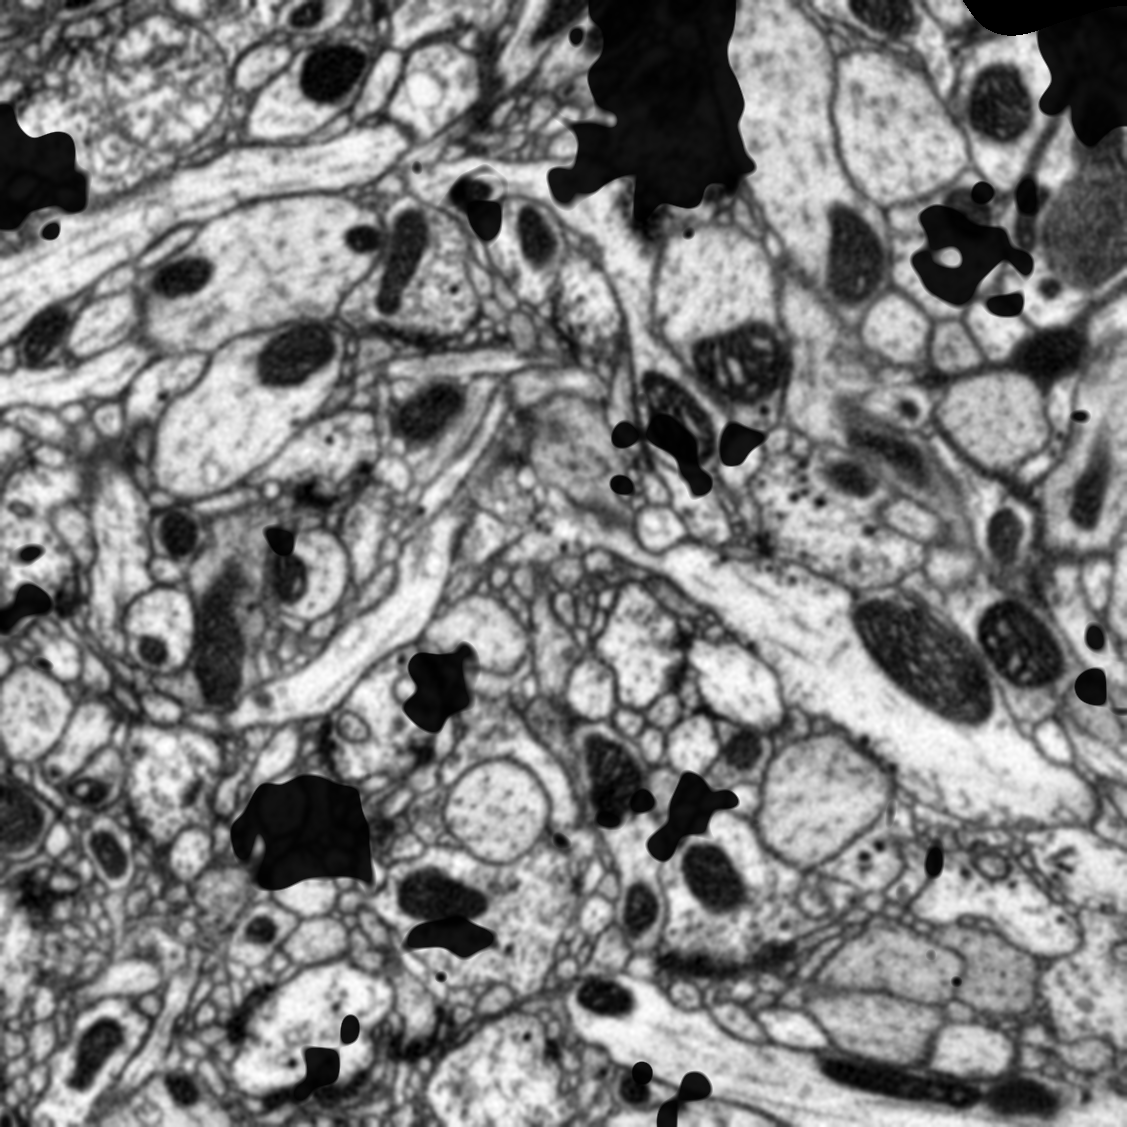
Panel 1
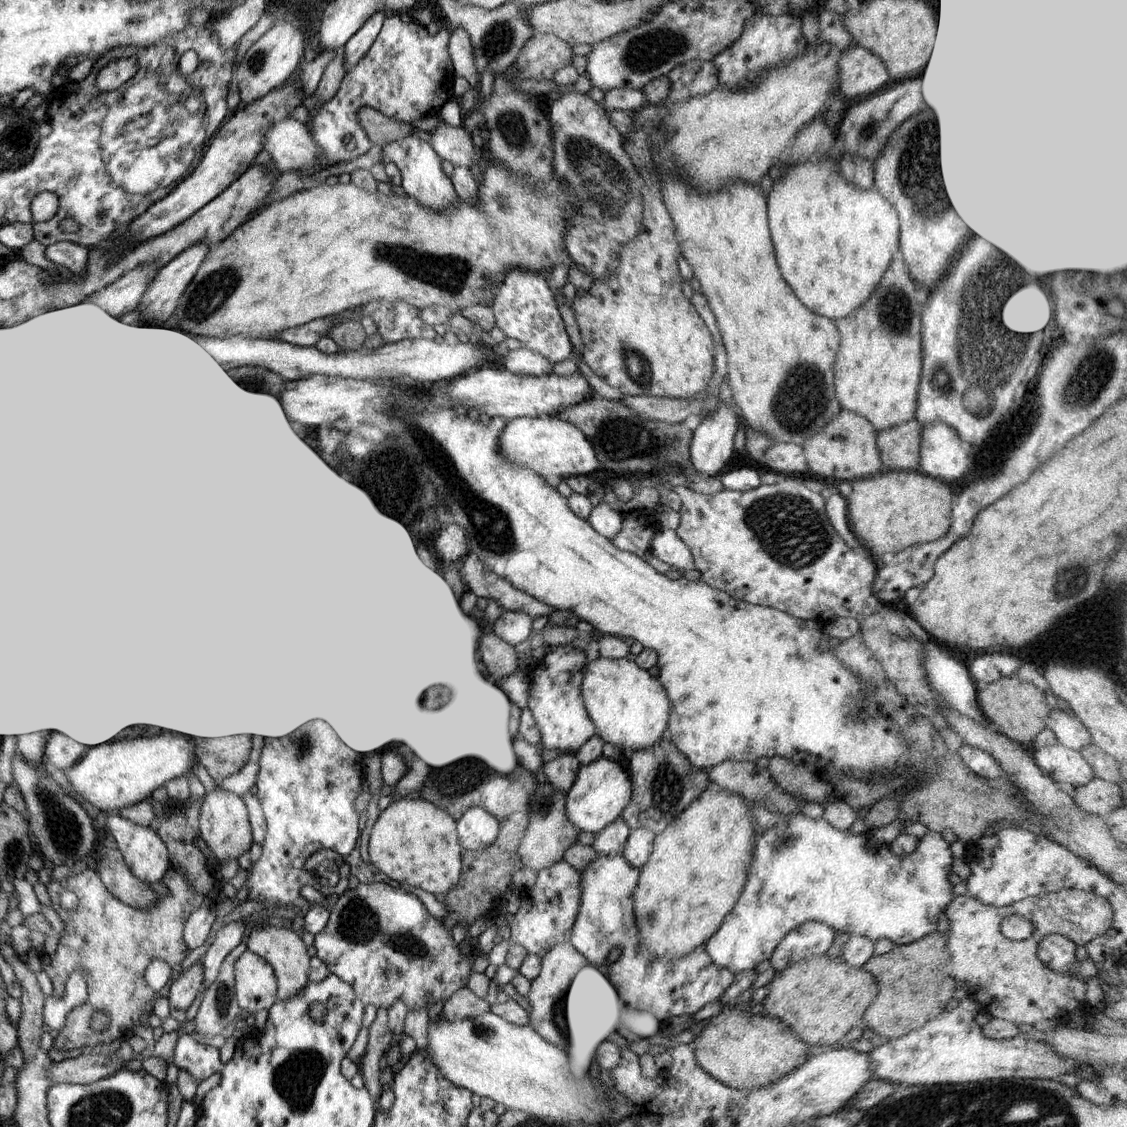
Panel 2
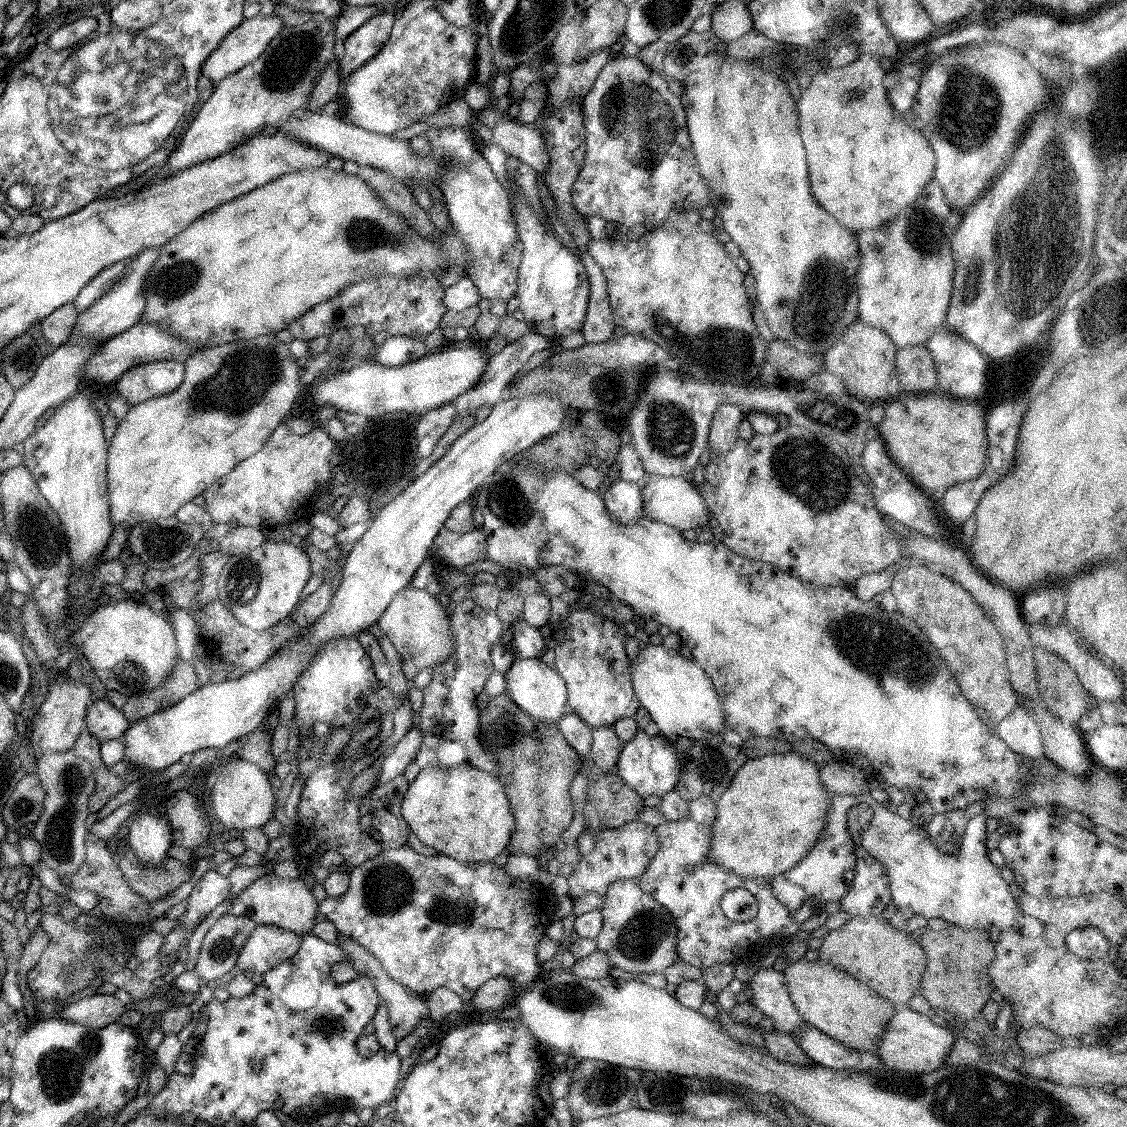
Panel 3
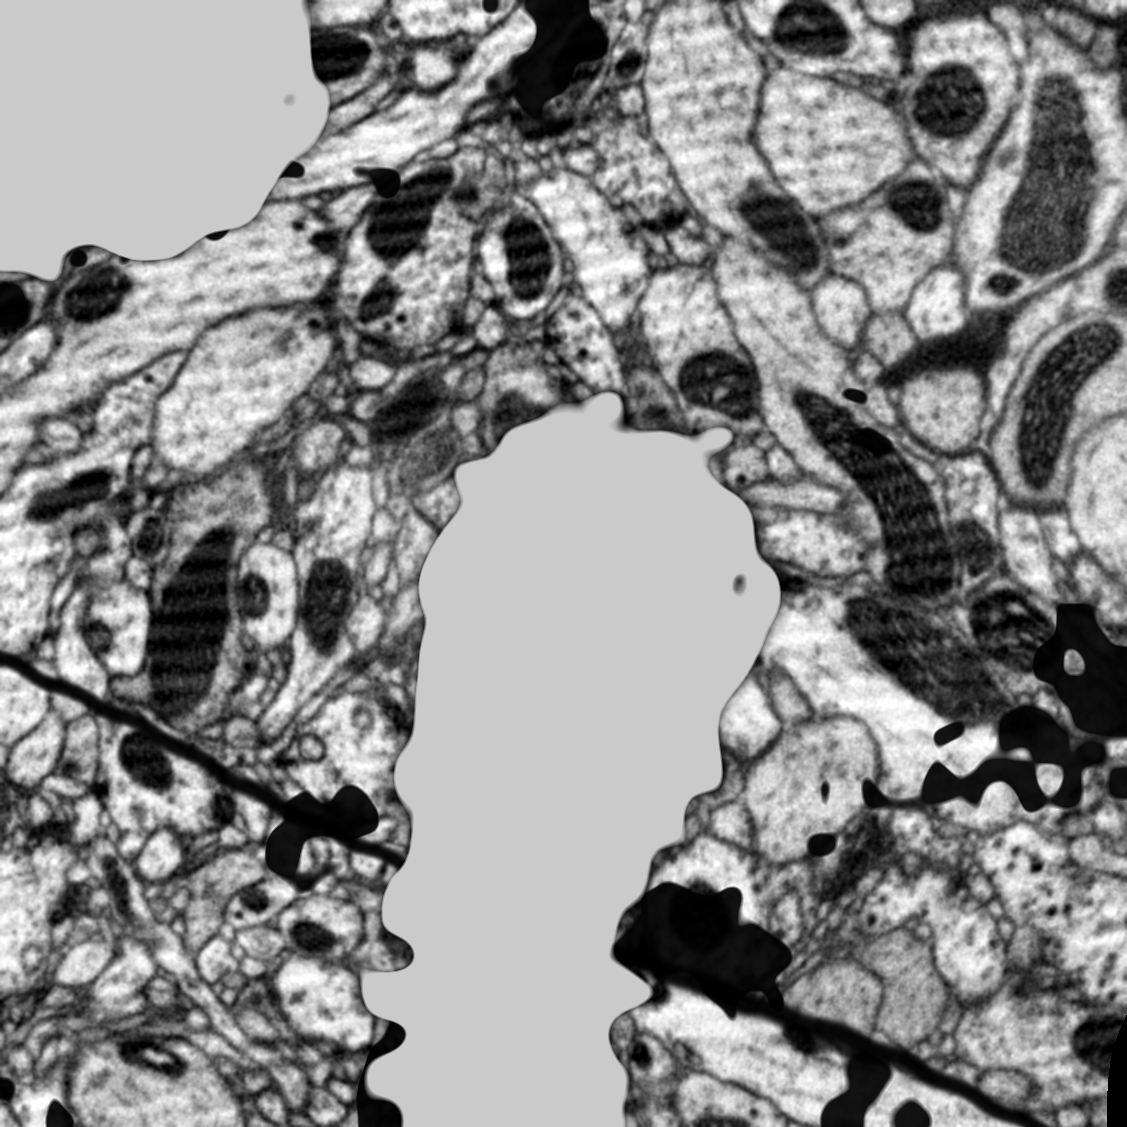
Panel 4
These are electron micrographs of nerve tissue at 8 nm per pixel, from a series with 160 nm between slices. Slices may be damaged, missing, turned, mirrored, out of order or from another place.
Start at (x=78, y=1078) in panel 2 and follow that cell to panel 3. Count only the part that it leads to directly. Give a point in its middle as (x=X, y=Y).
(x=98, y=1011)

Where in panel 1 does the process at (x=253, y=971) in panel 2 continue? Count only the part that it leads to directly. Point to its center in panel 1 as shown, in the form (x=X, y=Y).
(x=318, y=940)

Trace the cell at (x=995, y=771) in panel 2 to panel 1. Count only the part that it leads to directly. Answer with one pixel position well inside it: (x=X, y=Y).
(x=1049, y=734)

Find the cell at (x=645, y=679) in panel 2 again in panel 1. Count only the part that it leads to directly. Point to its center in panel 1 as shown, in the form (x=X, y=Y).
(x=737, y=685)

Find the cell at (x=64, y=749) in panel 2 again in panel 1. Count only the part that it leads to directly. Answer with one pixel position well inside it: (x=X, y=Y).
(x=157, y=708)

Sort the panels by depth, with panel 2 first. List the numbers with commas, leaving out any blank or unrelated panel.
2, 3, 1, 4

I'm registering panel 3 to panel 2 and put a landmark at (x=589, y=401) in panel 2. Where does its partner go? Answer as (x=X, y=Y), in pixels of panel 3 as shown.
(x=602, y=354)

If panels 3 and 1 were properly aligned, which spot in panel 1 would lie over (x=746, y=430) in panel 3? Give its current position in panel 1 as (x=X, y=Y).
(x=771, y=437)

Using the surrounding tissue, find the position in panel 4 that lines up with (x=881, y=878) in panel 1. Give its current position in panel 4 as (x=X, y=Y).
(x=833, y=889)

